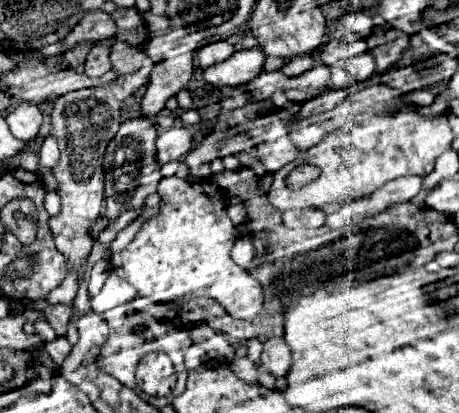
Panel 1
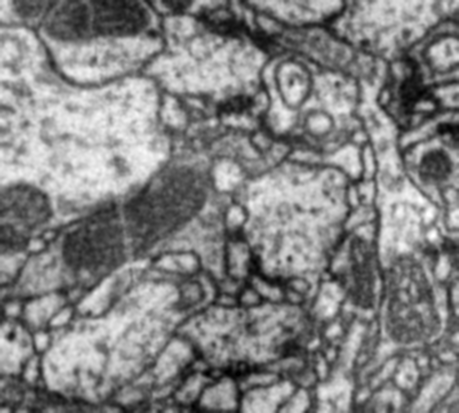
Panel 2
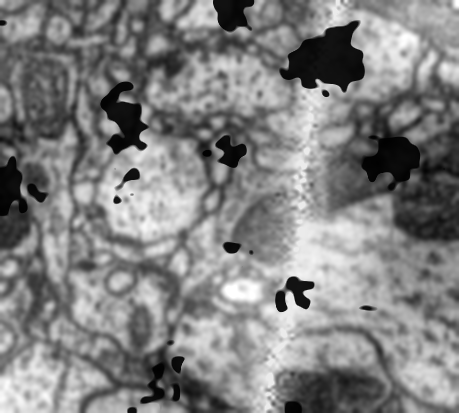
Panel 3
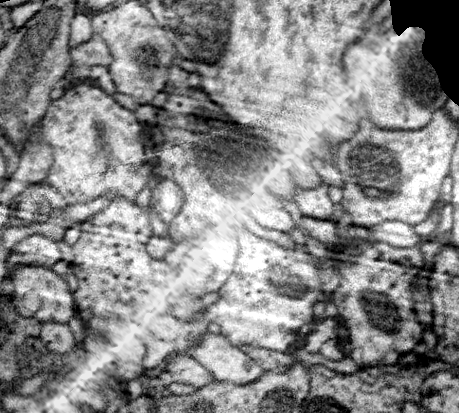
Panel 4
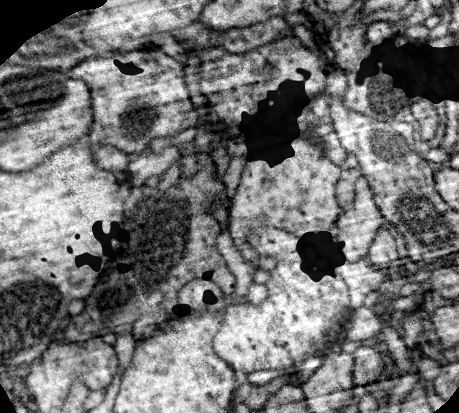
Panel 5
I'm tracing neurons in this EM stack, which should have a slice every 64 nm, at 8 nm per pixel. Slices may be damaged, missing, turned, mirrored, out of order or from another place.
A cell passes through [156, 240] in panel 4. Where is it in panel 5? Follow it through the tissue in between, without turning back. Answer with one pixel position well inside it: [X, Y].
[256, 294]

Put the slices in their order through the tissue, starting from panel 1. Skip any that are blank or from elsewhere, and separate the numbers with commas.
1, 2, 3, 5, 4

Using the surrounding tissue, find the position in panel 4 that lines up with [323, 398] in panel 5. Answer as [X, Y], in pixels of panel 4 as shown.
[35, 288]

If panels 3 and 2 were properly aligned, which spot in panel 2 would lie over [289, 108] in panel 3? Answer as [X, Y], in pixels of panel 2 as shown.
[172, 315]

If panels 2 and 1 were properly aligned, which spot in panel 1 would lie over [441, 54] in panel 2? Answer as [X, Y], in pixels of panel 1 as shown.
[6, 375]

